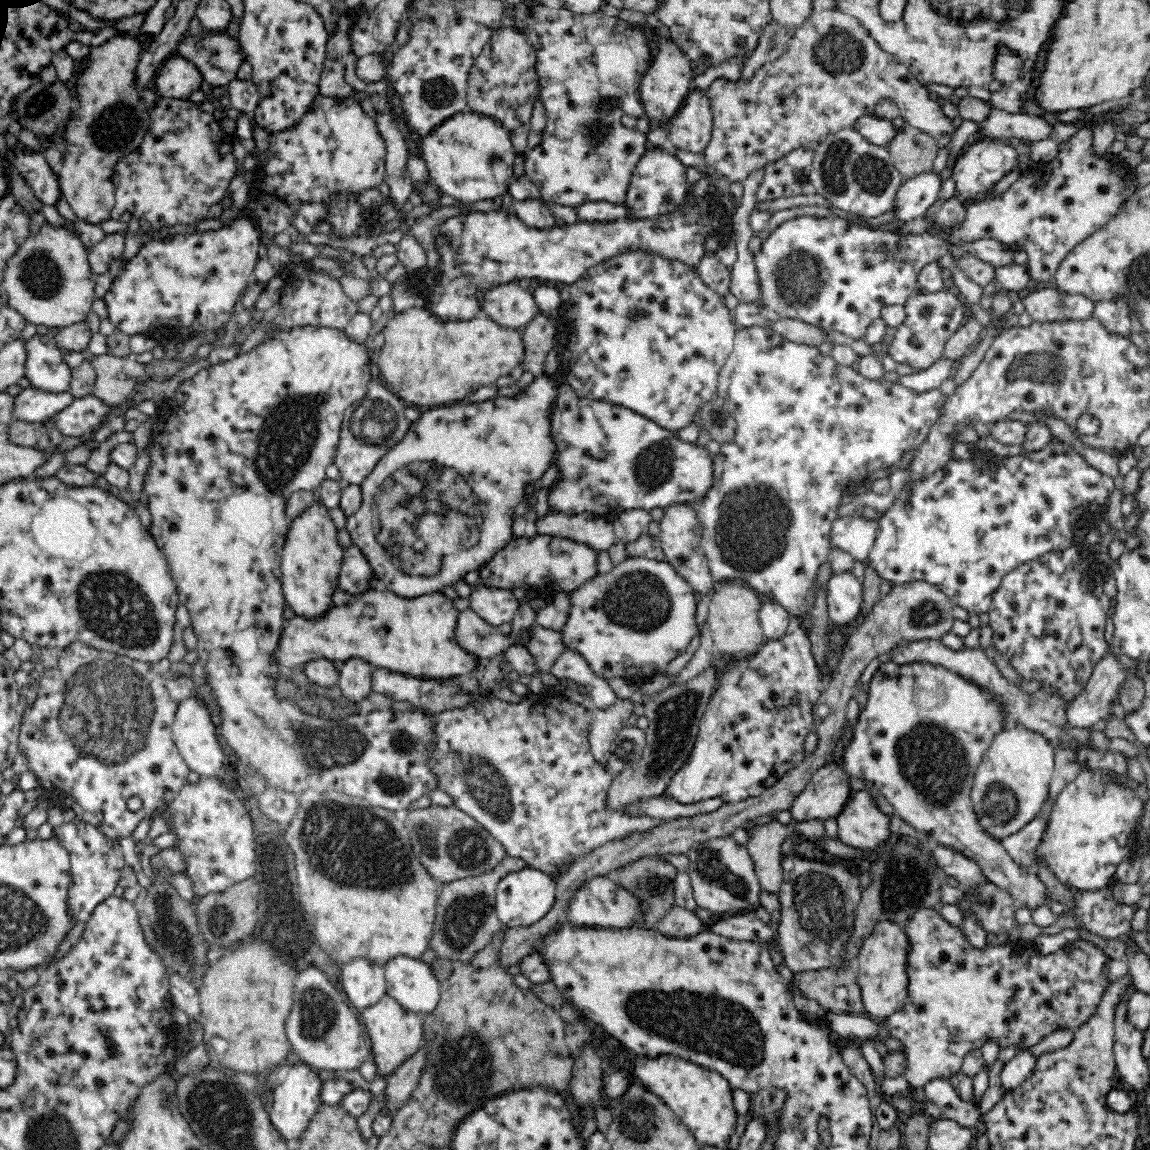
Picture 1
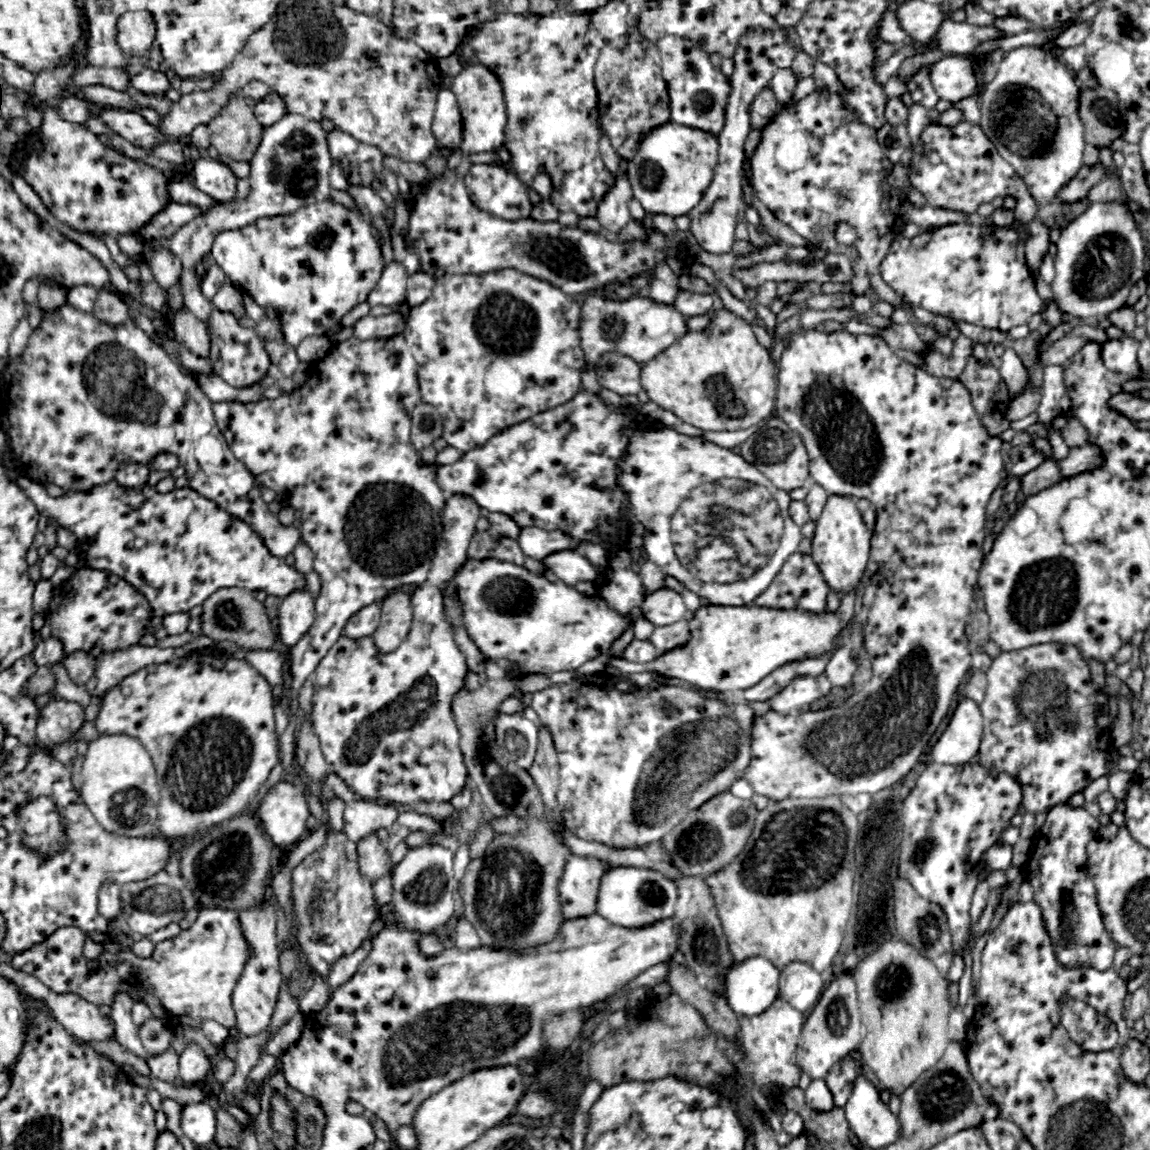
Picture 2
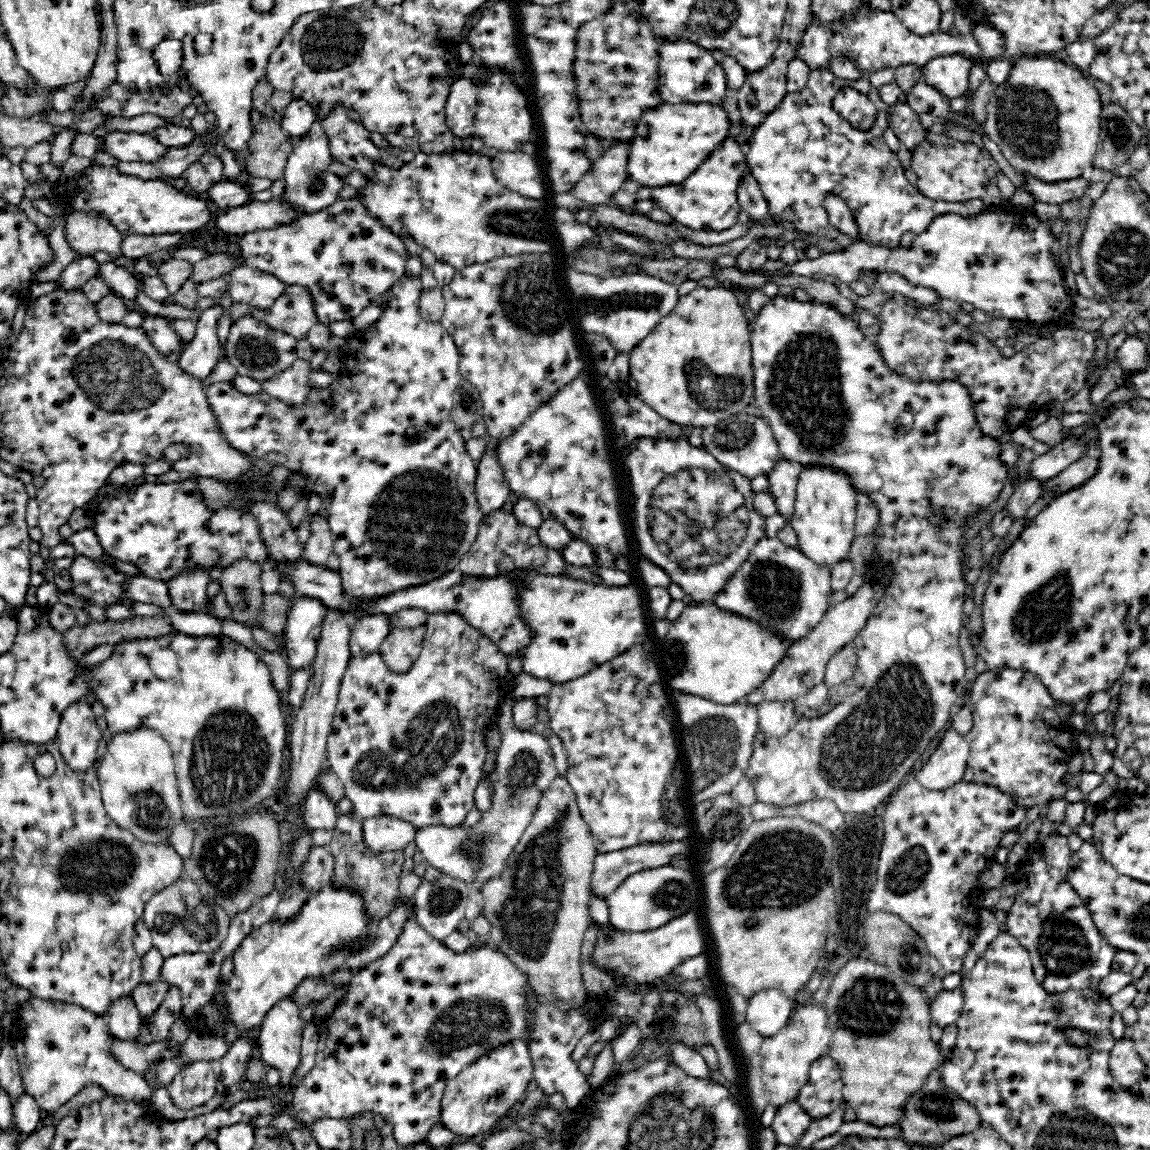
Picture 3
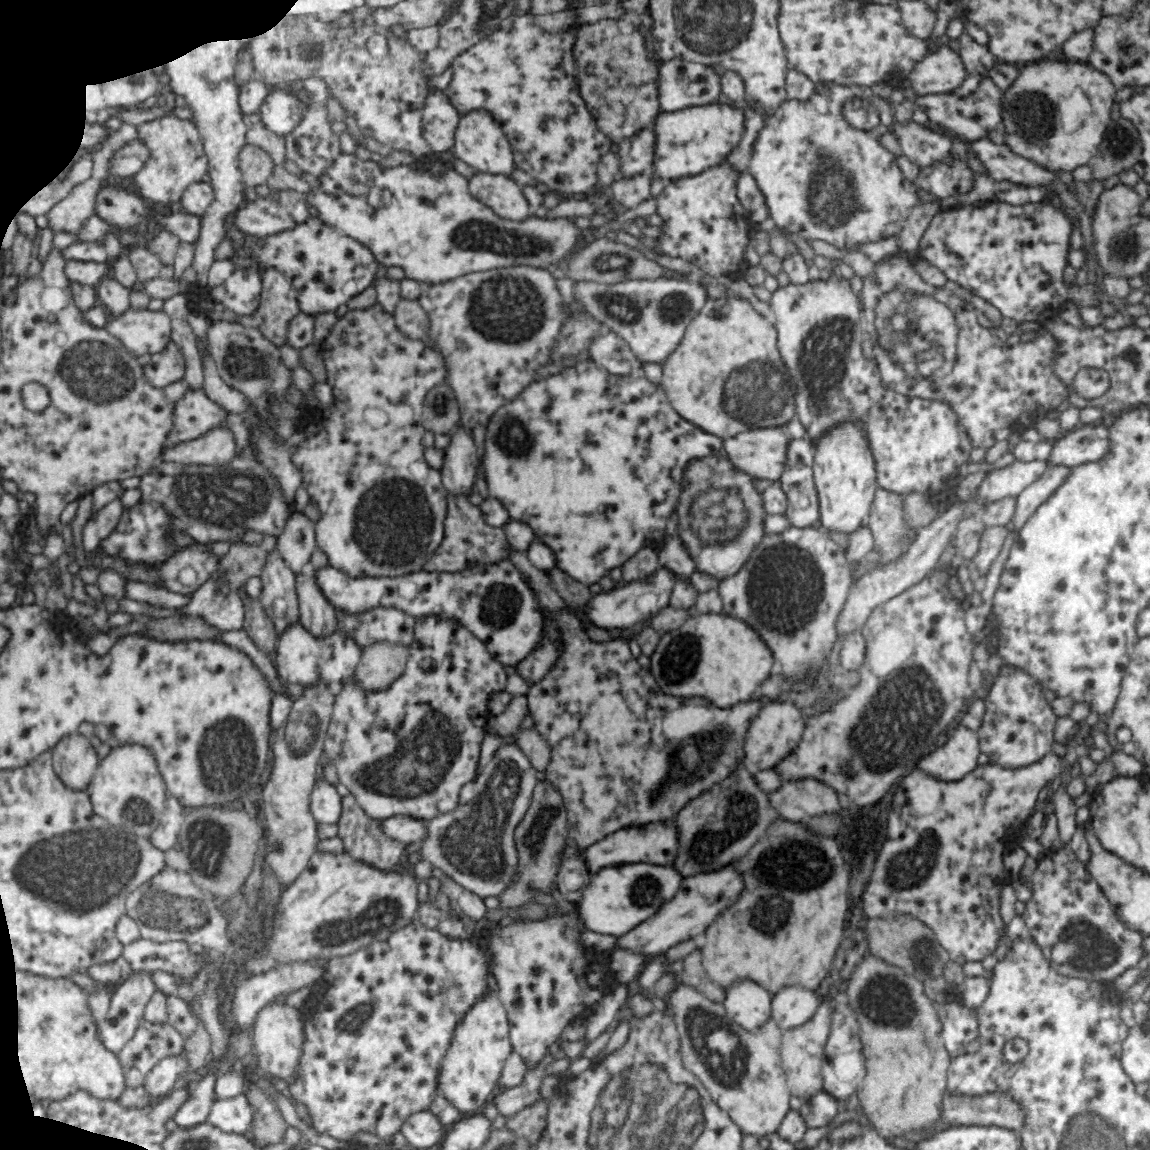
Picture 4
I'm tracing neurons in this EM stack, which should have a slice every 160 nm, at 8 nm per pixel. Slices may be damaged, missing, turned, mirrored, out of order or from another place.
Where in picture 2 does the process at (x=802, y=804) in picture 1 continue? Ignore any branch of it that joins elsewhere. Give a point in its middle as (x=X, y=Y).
(x=361, y=819)

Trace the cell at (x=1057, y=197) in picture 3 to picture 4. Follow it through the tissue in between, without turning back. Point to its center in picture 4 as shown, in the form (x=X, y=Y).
(x=1005, y=166)

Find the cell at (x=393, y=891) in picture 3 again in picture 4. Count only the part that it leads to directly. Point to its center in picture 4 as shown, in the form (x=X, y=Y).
(x=364, y=840)

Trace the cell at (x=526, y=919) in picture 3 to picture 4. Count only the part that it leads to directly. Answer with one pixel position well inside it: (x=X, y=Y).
(x=541, y=837)

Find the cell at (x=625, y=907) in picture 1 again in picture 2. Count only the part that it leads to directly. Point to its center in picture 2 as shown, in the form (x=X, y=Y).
(x=579, y=890)

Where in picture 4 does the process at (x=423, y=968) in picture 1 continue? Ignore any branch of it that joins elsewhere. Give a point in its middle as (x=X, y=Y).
(x=748, y=1005)

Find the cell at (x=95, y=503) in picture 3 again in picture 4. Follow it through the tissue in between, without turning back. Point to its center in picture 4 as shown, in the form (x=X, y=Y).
(x=142, y=535)

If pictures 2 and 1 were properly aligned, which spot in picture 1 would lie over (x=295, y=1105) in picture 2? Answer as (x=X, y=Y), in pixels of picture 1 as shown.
(x=838, y=1094)

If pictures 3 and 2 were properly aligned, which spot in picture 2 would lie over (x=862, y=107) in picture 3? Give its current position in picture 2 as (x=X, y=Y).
(x=856, y=117)

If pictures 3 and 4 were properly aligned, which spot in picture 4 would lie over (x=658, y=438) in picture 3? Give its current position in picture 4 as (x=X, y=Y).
(x=686, y=436)

